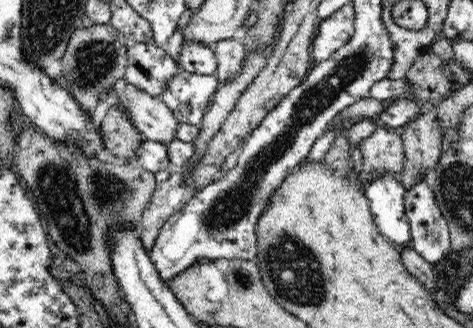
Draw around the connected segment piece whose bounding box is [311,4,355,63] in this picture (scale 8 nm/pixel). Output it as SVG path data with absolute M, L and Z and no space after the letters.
M350 5L339 8L330 18L322 19L312 44L311 58L315 63L328 60L354 34L355 10Z

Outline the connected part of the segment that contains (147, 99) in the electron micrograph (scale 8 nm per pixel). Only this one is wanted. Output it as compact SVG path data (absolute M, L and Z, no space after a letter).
M126 78L118 80L109 93L116 98L117 104L127 112L129 121L146 139L164 144L176 139L179 122L160 96L150 96L130 84Z

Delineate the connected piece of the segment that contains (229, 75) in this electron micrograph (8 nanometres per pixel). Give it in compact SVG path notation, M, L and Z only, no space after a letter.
M240 34L214 44L217 58L217 70L215 72L219 81L232 80L242 72L245 63L246 49Z

